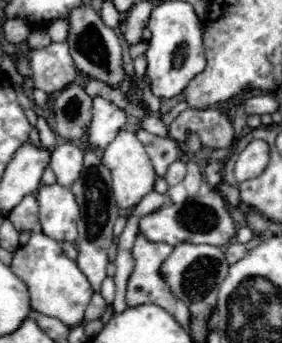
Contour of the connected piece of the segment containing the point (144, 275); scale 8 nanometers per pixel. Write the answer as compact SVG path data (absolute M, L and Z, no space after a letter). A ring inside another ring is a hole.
M138 236L136 238L136 244L134 244L134 250L132 250L132 256L136 260L136 266L134 266L134 272L130 274L130 280L128 280L128 288L126 288L126 304L132 308L132 306L140 306L140 304L156 304L160 308L164 308L168 314L174 316L174 320L180 324L180 326L188 326L190 324L190 310L186 308L186 304L182 300L176 300L176 296L172 296L168 284L162 280L160 276L160 266L162 262L170 256L172 252L172 246L168 244L160 244L160 242L148 242L144 240L144 236Z

